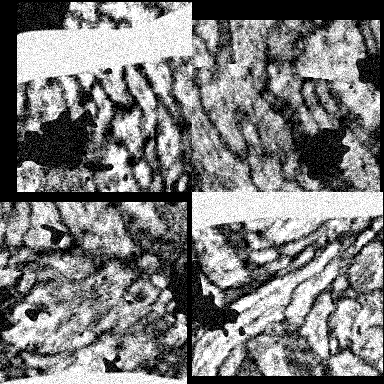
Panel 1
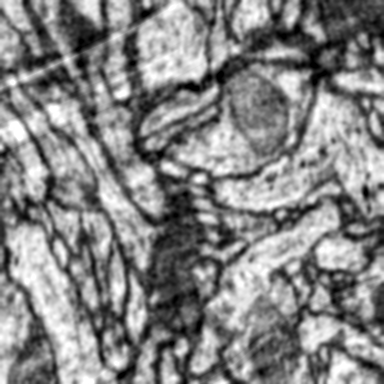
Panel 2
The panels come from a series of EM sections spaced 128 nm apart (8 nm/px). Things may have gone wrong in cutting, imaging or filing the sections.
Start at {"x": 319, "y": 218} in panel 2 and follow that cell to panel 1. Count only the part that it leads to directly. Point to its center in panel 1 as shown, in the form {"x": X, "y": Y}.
{"x": 258, "y": 308}

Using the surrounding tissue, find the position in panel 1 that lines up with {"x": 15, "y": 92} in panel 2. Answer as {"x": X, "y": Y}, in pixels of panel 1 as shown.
{"x": 217, "y": 72}

